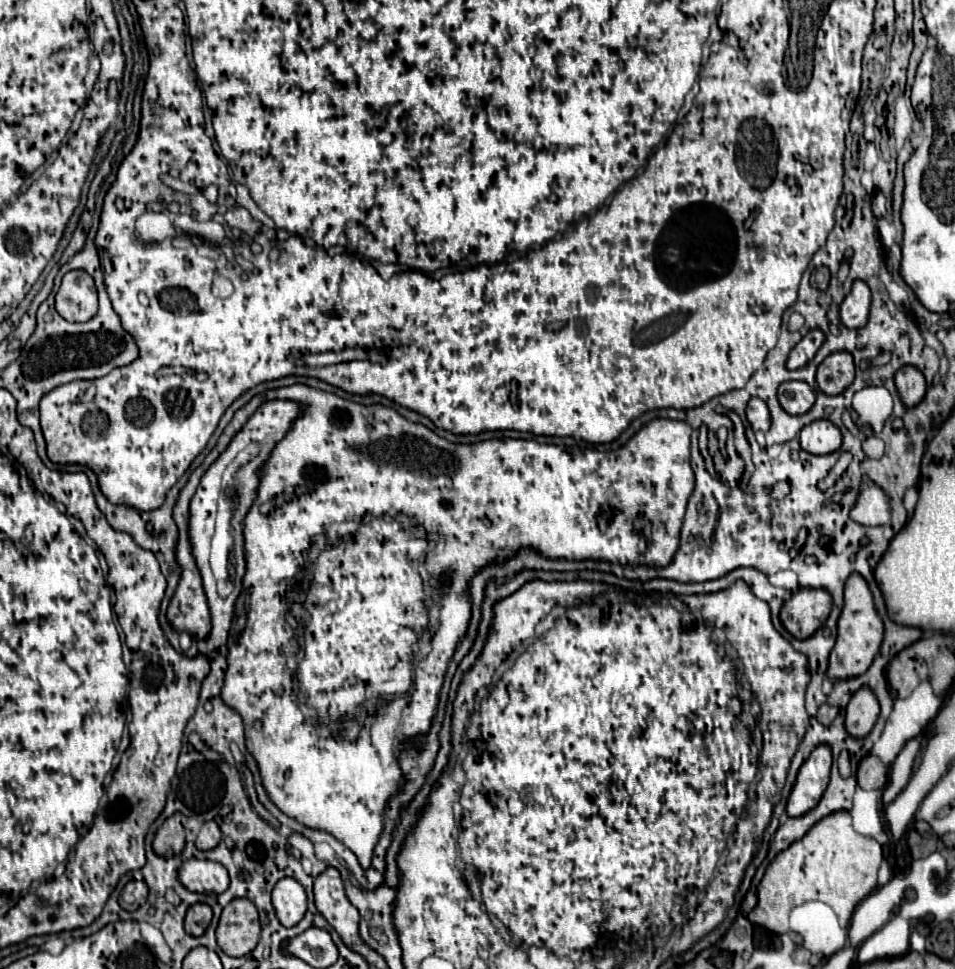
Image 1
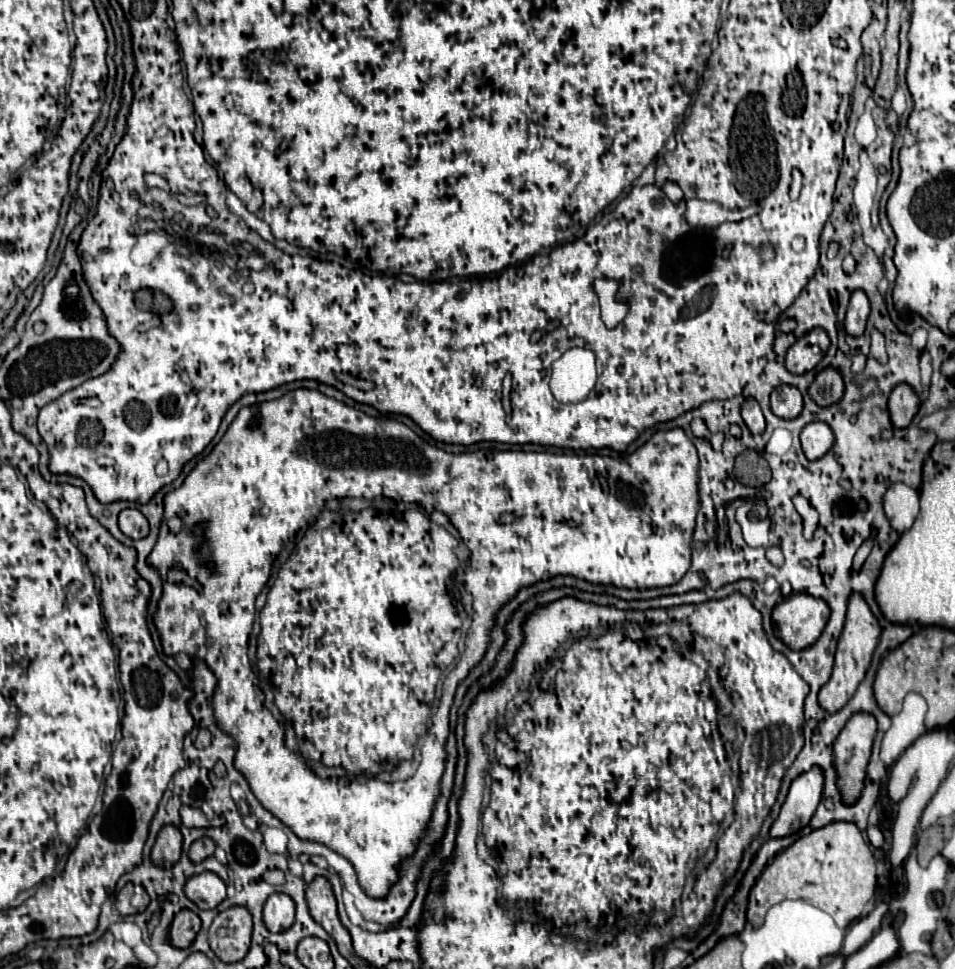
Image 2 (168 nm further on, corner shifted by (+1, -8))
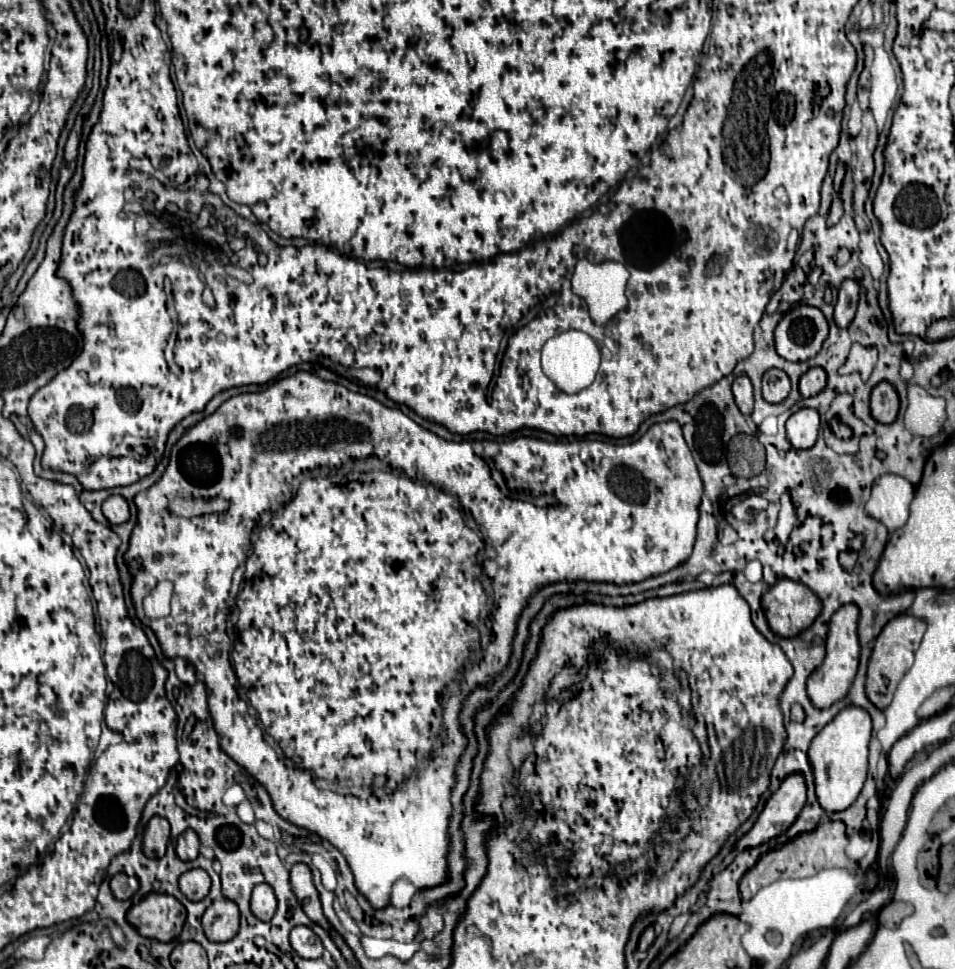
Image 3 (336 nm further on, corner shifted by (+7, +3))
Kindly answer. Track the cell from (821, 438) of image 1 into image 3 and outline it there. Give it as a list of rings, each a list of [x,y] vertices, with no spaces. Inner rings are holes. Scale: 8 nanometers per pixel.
[[[800,409],[800,411],[802,413],[794,413],[786,421],[788,441],[796,449],[810,449],[816,443],[816,439],[818,439],[820,415],[816,413],[816,409]]]

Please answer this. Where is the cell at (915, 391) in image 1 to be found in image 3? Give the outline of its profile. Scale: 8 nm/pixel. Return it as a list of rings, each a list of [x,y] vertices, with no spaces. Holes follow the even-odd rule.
[[[882,381],[880,385],[876,385],[870,395],[870,407],[872,407],[872,417],[876,421],[892,423],[900,409],[900,397],[894,385],[888,381]]]

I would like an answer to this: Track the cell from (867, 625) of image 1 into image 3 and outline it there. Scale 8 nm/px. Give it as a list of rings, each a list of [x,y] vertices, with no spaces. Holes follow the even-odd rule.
[[[854,603],[842,605],[830,619],[830,631],[826,639],[826,659],[824,663],[808,677],[808,697],[818,709],[826,709],[838,699],[844,699],[854,677],[858,671],[858,657],[860,657],[860,641],[858,641],[858,619],[860,609]]]

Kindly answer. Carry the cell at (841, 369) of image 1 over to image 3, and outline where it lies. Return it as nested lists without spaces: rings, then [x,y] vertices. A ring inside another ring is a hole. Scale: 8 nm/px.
[[[812,367],[800,377],[800,393],[802,393],[802,397],[818,395],[824,389],[824,385],[826,385],[826,371],[820,369],[820,367]]]

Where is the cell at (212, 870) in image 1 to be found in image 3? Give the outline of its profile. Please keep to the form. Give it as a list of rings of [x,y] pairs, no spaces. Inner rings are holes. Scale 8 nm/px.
[[[190,869],[184,875],[180,875],[180,891],[190,901],[202,901],[210,891],[210,875],[204,869]]]

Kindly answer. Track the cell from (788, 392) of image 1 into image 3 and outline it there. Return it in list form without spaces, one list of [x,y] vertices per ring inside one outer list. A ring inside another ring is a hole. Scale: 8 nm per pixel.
[[[768,369],[762,377],[762,395],[768,403],[780,403],[790,393],[790,379],[780,369]]]

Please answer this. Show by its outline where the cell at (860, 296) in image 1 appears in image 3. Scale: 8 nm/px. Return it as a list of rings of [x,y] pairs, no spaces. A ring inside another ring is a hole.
[[[846,279],[838,293],[838,303],[834,309],[834,321],[838,327],[848,327],[856,315],[858,309],[858,295],[860,285],[856,279]]]

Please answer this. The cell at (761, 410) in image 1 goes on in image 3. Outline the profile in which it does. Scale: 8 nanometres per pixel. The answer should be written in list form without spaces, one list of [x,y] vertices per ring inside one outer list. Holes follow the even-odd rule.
[[[746,375],[736,377],[732,391],[734,391],[734,399],[736,399],[736,405],[742,411],[742,415],[746,415],[746,417],[752,415],[752,383],[750,383],[750,379]]]

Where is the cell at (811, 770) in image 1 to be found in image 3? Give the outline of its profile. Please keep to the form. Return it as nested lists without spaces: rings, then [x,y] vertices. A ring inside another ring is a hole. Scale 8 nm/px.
[[[790,773],[778,791],[768,799],[764,811],[760,813],[758,821],[746,833],[736,847],[746,849],[746,847],[756,847],[788,829],[792,821],[796,821],[800,809],[804,807],[804,797],[806,797],[806,781],[800,777],[800,773]]]

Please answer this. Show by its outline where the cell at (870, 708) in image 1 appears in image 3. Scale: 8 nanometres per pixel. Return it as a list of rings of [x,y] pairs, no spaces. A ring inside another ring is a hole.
[[[860,707],[842,709],[812,741],[808,749],[808,759],[816,777],[816,795],[826,811],[842,811],[850,807],[864,781],[868,769],[868,743],[872,733],[872,721],[868,713]]]

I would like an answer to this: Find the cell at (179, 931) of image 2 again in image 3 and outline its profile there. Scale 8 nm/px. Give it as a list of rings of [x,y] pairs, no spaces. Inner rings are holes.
[[[148,893],[138,905],[132,905],[128,921],[140,935],[166,943],[180,935],[186,921],[186,909],[176,897],[166,893]]]

